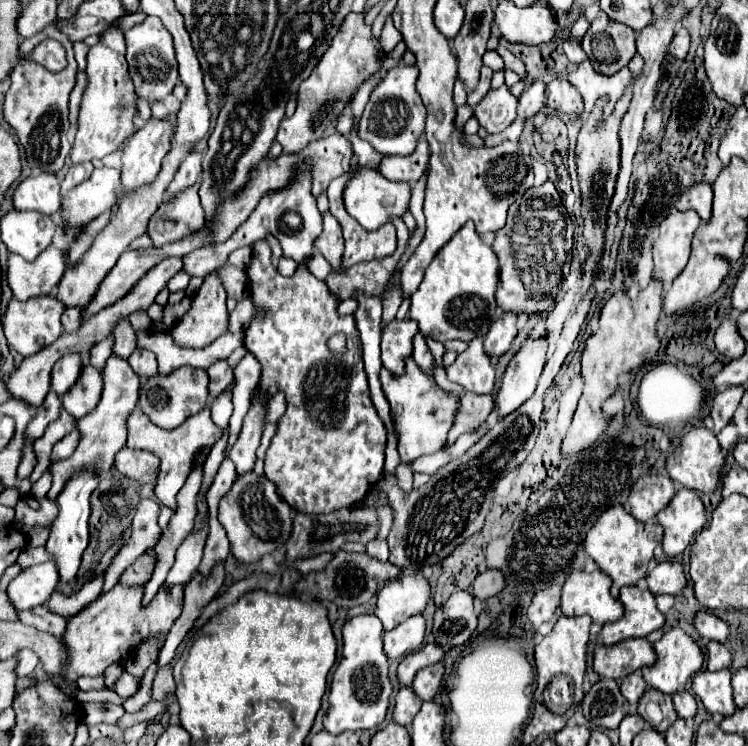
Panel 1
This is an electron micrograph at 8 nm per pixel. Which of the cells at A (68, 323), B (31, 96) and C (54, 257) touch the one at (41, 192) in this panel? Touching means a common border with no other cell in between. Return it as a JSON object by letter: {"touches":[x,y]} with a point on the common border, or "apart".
{"A":"apart","B":{"touches":[46,173]},"C":"apart"}

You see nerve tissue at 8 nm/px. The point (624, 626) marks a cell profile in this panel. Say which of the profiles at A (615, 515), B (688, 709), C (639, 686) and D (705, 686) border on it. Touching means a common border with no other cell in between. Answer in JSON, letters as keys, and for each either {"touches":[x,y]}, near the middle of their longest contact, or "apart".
{"A":{"touches":[623,587]},"B":"apart","C":"apart","D":"apart"}

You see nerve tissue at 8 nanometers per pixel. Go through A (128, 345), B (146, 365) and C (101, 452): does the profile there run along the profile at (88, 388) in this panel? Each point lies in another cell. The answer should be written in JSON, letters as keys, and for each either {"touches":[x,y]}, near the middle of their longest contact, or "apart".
{"A":"apart","B":"apart","C":{"touches":[98,402]}}

